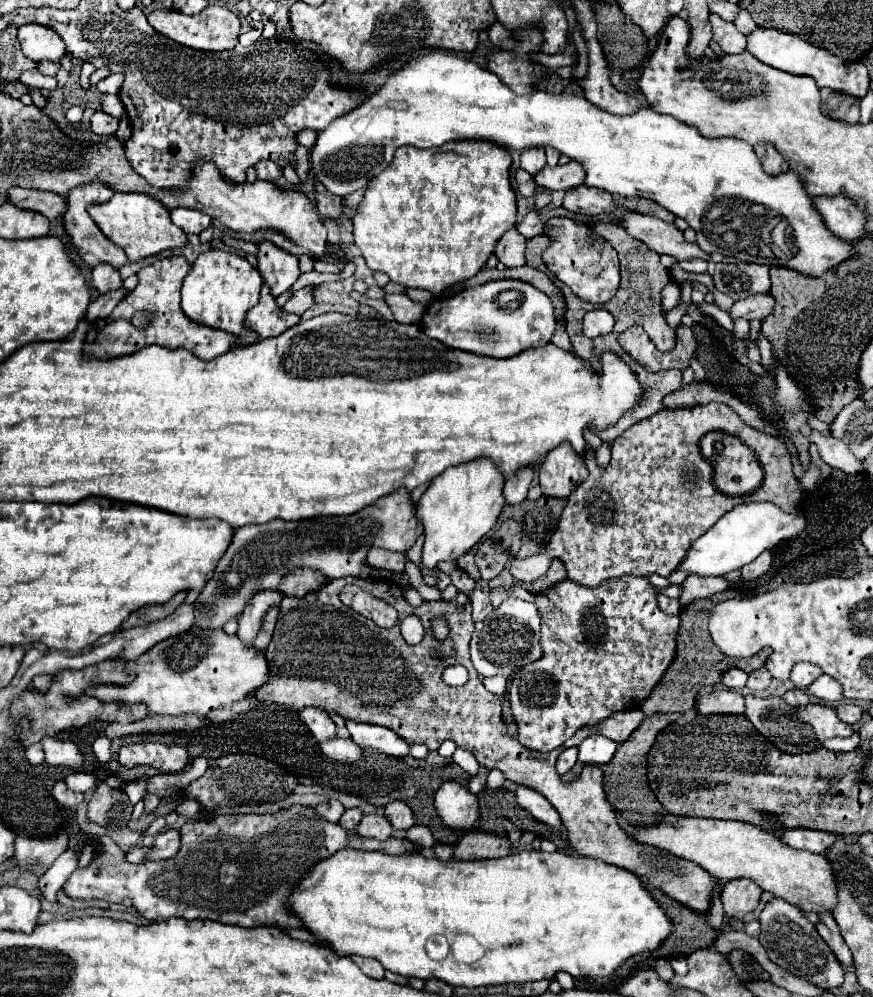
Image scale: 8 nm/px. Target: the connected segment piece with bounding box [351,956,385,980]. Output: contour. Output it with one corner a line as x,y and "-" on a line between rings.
353,956
351,958
361,970
363,970
363,974
367,974
369,978
375,978
375,980
383,980
383,974
385,974
385,968
377,962
377,960
373,960
373,958
363,958
363,956

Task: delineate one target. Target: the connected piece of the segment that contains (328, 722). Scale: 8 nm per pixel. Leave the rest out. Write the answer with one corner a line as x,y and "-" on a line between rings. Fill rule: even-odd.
303,708
303,710
299,710
299,718
309,728
309,732
315,736
315,740
329,740
335,736
337,728
325,710

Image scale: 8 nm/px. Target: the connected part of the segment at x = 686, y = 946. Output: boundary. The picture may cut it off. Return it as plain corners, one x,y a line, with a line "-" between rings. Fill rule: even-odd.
657,892
653,894
653,900
659,902
659,906
669,914
673,922
673,934
661,942
657,950
651,952
653,958
677,958
677,956
689,956
693,950
707,948
707,914
695,914
689,908
681,906
679,902
671,900
669,896
-
659,894
659,896
657,896
-
661,900
665,900
661,904

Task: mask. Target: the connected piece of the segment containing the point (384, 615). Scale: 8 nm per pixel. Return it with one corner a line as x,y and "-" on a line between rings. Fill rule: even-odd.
345,586
339,592
339,598
345,606
355,610
357,614
373,620
379,628
391,628
397,624
397,610
387,602
371,596
359,586

